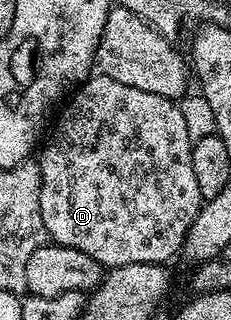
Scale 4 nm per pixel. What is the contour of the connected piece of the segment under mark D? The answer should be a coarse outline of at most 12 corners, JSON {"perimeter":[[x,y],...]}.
{"perimeter":[[94,74],[41,145],[53,243],[165,265],[204,203],[171,97]]}

